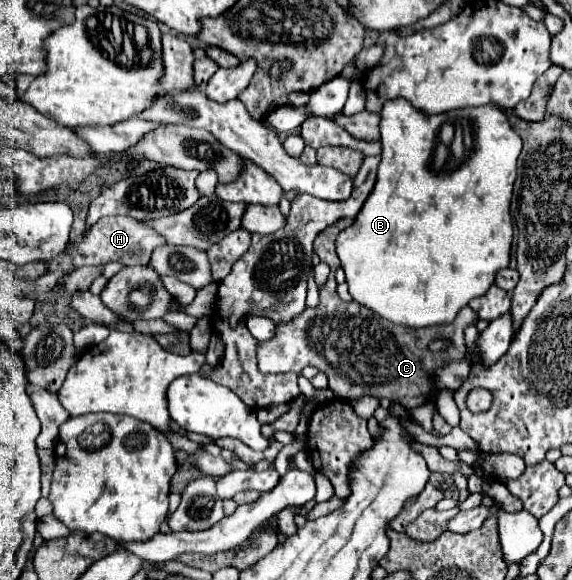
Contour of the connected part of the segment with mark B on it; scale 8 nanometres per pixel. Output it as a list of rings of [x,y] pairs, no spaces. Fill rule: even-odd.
[[[390,98],[384,102],[382,112],[380,112],[380,134],[382,134],[382,162],[378,166],[378,180],[370,196],[366,198],[364,206],[360,208],[358,216],[354,218],[354,224],[344,228],[338,238],[336,238],[336,252],[342,262],[342,270],[346,272],[346,282],[352,294],[352,300],[374,310],[378,316],[398,324],[398,326],[408,326],[408,328],[428,328],[428,326],[440,326],[440,324],[450,324],[460,308],[468,306],[472,298],[482,296],[492,284],[494,284],[494,274],[500,268],[506,268],[510,262],[510,246],[512,246],[512,218],[510,218],[510,200],[512,200],[512,186],[516,180],[516,160],[522,150],[520,136],[508,126],[508,118],[504,116],[502,110],[496,106],[478,106],[478,108],[458,108],[450,110],[444,114],[424,114],[422,110],[414,108],[406,98]],[[450,122],[456,128],[454,140],[450,146],[440,144],[440,128],[442,124]]]

